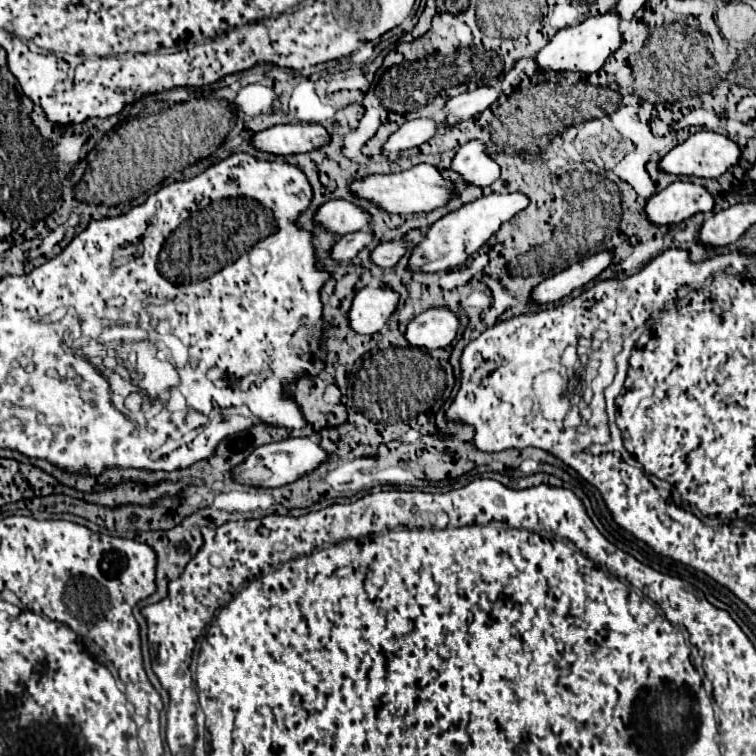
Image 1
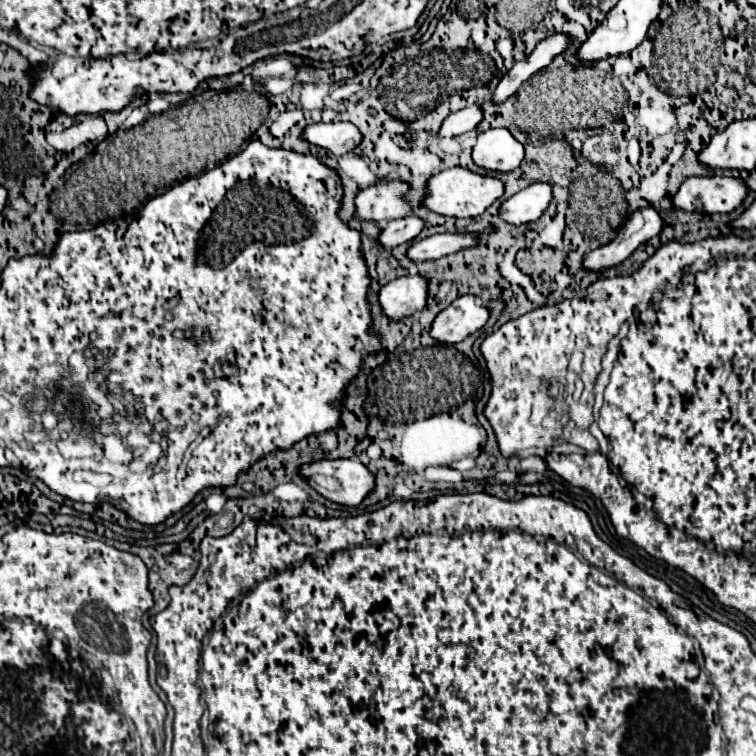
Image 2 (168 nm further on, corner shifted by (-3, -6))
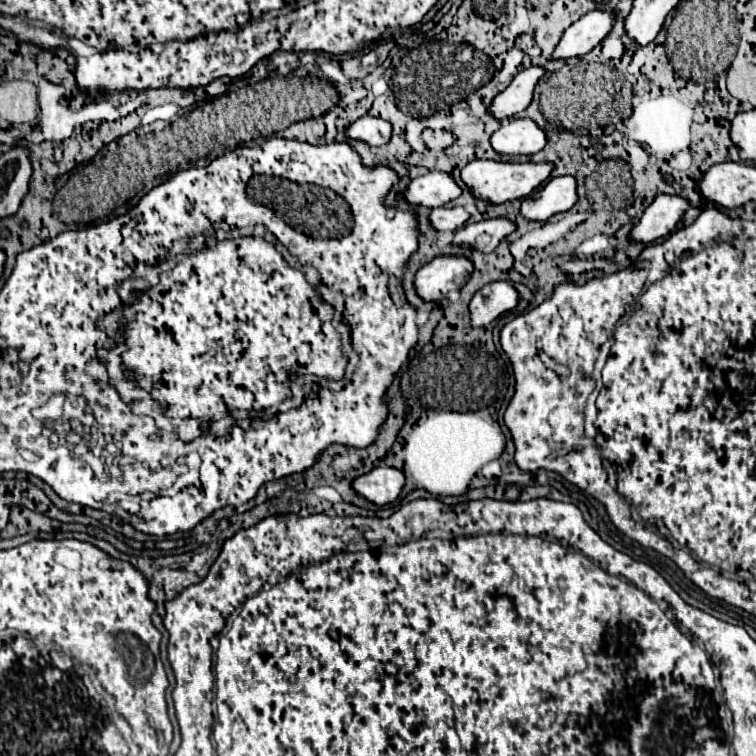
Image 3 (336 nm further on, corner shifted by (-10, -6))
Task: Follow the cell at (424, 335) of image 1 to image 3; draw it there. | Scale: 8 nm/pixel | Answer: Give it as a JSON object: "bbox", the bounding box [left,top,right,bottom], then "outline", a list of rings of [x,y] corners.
{"bbox":[469,282,519,328],"outline":[[[491,282],[483,286],[469,302],[469,324],[481,328],[491,324],[501,314],[513,310],[519,302],[519,294],[509,282]]]}

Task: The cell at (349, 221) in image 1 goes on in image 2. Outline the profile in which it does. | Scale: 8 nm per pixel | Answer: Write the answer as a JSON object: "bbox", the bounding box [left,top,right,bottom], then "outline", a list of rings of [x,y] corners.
{"bbox":[356,180,412,220],"outline":[[[388,180],[360,190],[356,196],[356,216],[360,220],[396,220],[412,214],[412,206],[406,200],[410,184],[404,180]]]}

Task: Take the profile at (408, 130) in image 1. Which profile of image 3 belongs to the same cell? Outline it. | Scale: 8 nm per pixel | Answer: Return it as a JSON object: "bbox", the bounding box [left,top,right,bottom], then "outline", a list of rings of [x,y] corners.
{"bbox":[487,68,545,120],"outline":[[[527,68],[519,72],[513,78],[513,82],[491,100],[491,104],[487,106],[487,112],[497,120],[509,120],[521,110],[525,110],[531,102],[533,86],[543,74],[545,74],[543,68]]]}

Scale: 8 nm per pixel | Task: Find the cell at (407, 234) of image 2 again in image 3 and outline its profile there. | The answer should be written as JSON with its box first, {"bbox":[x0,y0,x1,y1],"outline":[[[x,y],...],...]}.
{"bbox":[429,208,469,232],"outline":[[[433,208],[429,212],[429,224],[439,232],[457,230],[463,226],[467,218],[469,218],[469,212],[465,208]]]}

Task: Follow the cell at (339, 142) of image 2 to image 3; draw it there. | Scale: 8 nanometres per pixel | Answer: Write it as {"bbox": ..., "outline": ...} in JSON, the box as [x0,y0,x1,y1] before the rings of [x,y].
{"bbox":[345,116,391,146],"outline":[[[363,116],[345,128],[345,136],[349,140],[359,140],[369,146],[383,146],[391,138],[391,124],[381,118]]]}

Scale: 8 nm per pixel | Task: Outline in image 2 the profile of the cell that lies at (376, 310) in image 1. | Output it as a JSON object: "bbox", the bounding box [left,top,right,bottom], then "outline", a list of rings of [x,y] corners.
{"bbox":[380,274,428,320],"outline":[[[422,274],[400,276],[380,290],[380,304],[392,320],[414,316],[426,306],[428,280]]]}

